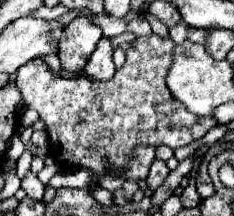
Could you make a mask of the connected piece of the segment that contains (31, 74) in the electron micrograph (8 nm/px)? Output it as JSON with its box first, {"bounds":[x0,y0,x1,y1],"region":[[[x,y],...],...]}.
{"bounds":[16,35,218,179],"region":[[[158,35],[142,37],[134,41],[134,47],[126,51],[126,65],[114,73],[110,81],[92,81],[82,77],[56,77],[48,71],[48,65],[42,59],[32,59],[16,71],[16,85],[22,93],[22,99],[30,109],[40,113],[40,119],[46,121],[46,131],[50,135],[50,145],[58,149],[61,164],[85,168],[98,179],[114,169],[118,173],[126,171],[128,159],[132,157],[134,147],[138,145],[168,145],[178,149],[196,139],[202,139],[212,127],[218,125],[214,117],[196,117],[182,103],[178,103],[170,89],[166,87],[166,75],[172,65],[172,53],[176,43],[172,39],[160,39]]]}

